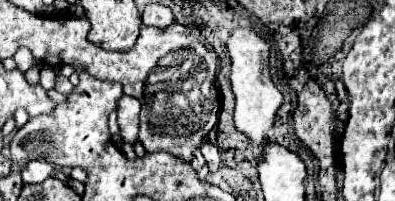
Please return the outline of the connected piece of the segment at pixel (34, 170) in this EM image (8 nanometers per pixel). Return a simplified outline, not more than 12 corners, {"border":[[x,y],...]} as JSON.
{"border":[[32,160],[24,166],[24,184],[52,176],[50,162]]}

